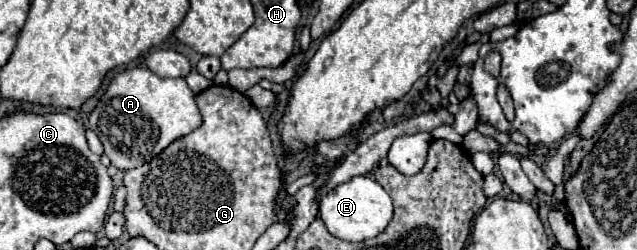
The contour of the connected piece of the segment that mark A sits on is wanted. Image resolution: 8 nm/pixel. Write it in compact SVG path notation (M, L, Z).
M128 68L118 72L108 90L90 112L90 128L104 144L104 154L118 170L132 170L158 156L176 138L200 126L200 110L184 78L160 78L148 68Z

